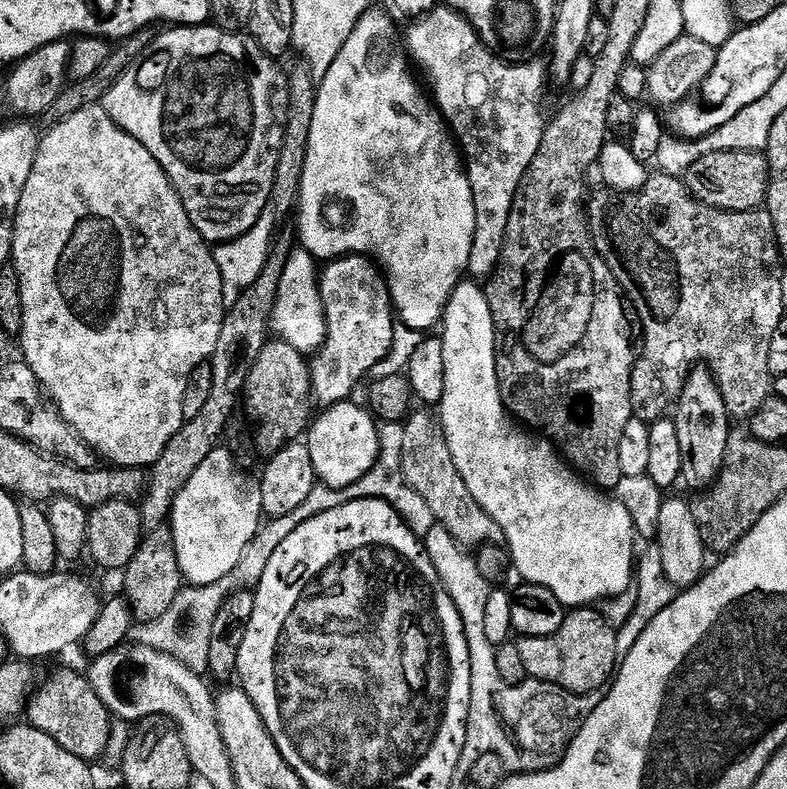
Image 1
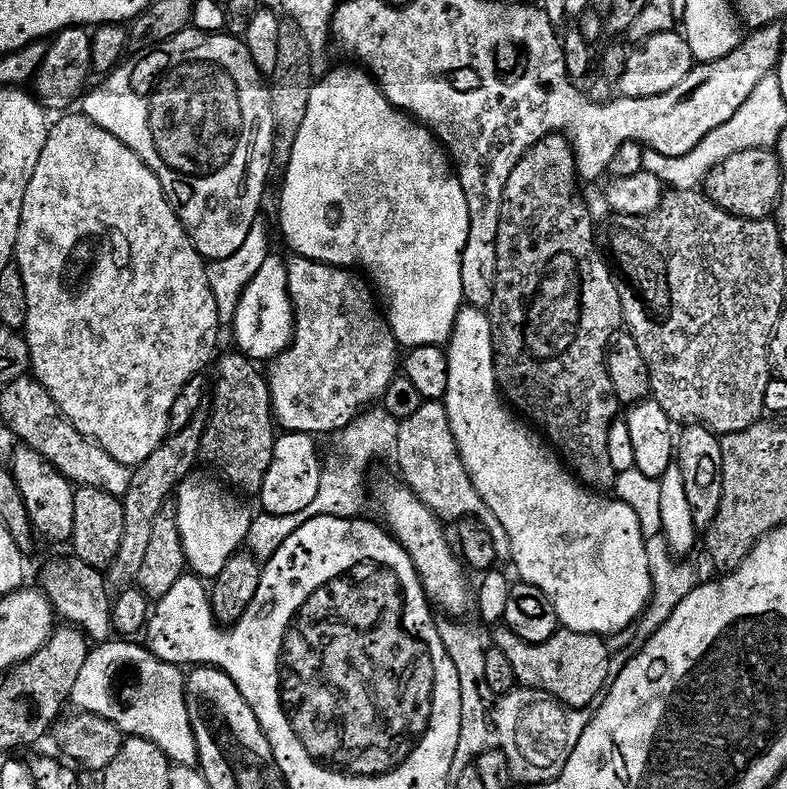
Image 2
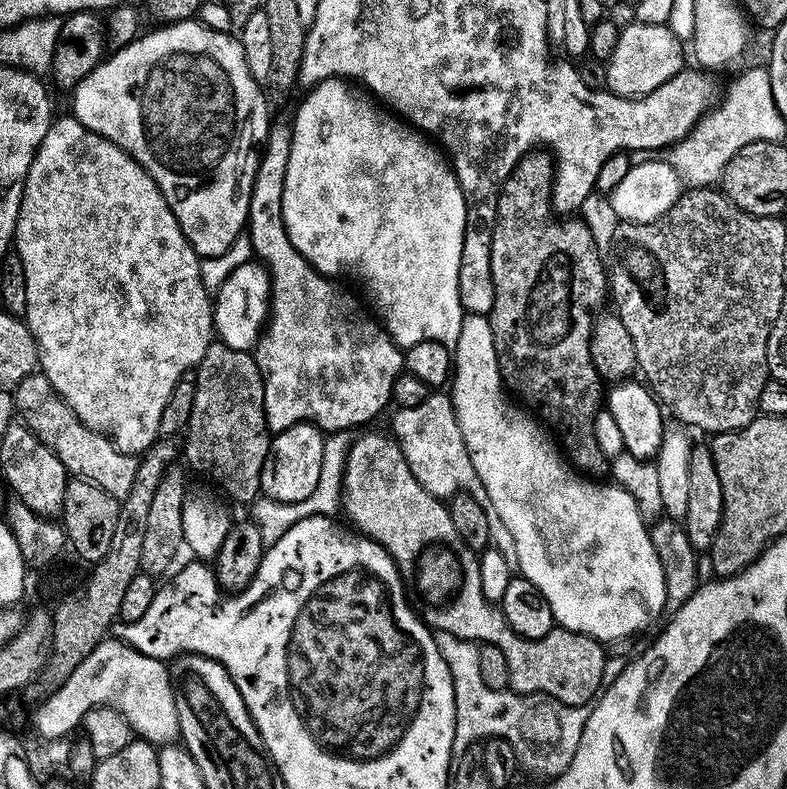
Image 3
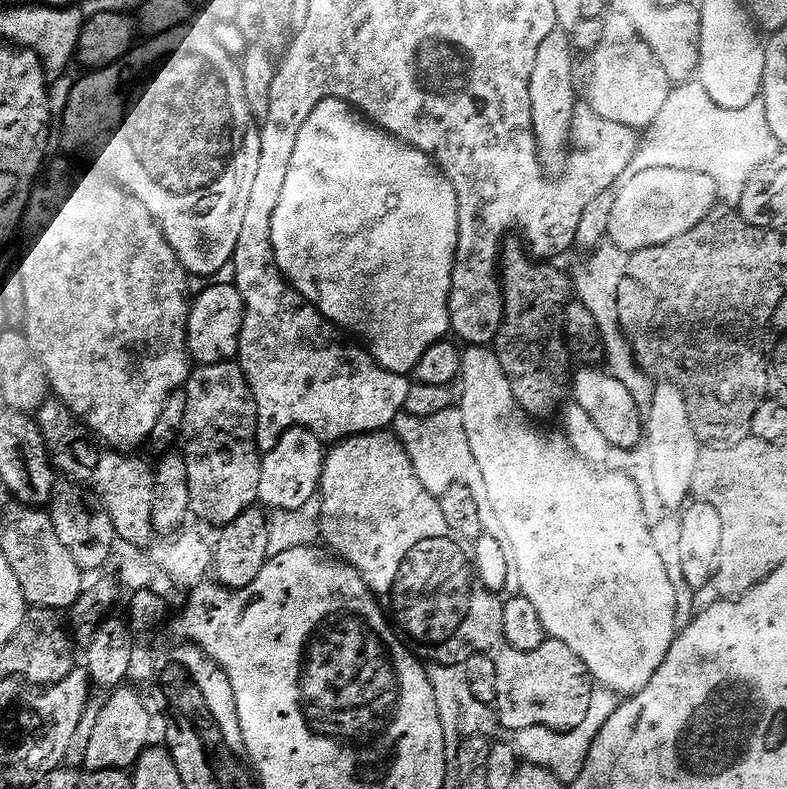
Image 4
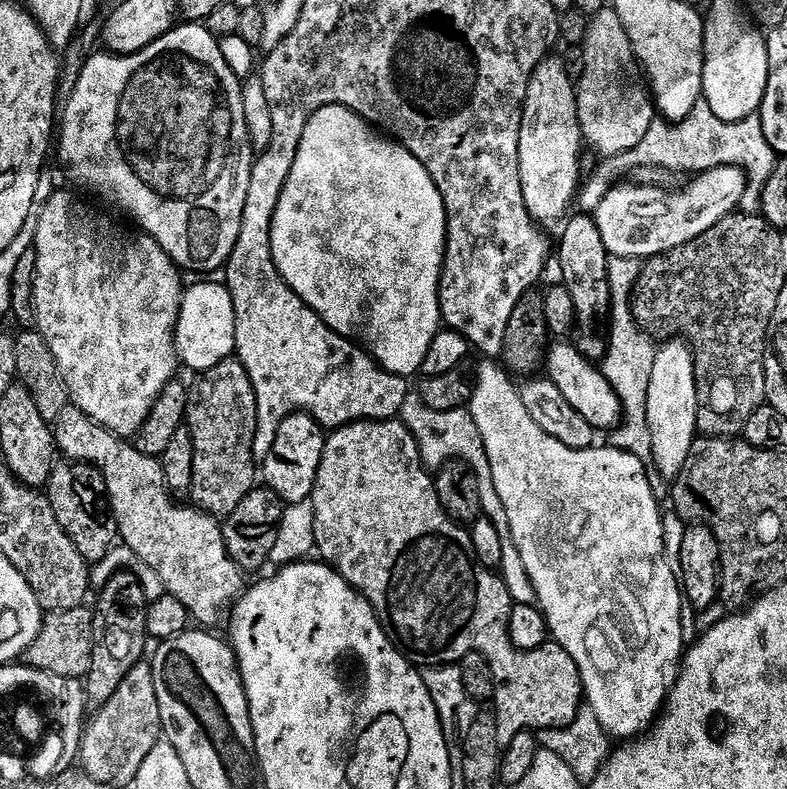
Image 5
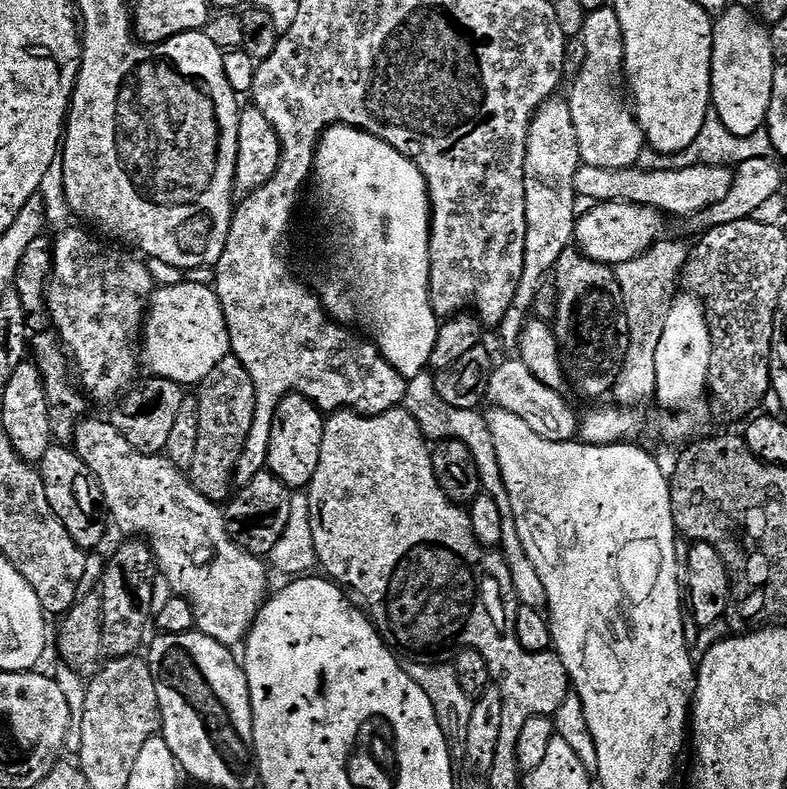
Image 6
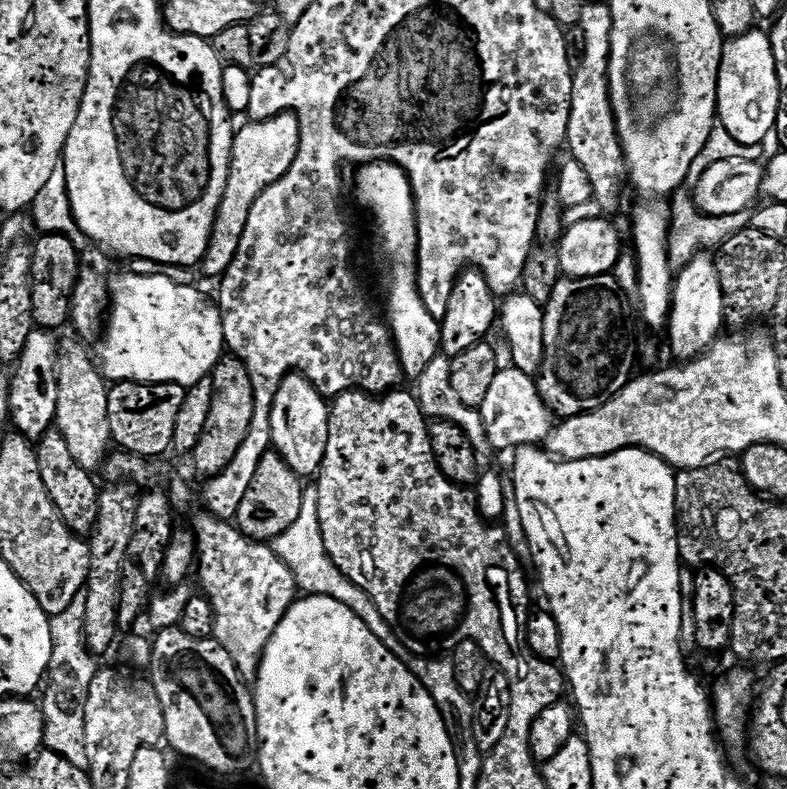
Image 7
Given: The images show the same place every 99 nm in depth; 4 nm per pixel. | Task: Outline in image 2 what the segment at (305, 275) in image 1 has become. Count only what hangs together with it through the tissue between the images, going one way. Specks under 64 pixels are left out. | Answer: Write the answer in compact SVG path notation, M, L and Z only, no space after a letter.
M271 263L262 266L255 278L254 287L248 287L242 294L234 323L235 347L245 356L264 362L271 361L287 350L292 345L294 335L294 305L289 295L288 282L282 278L281 273L279 276L272 272L272 268Z

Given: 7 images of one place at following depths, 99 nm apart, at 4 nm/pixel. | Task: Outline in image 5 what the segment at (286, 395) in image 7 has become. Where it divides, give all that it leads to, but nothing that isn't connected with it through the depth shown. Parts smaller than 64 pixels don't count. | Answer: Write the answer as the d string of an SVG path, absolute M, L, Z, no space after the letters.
M305 414L288 416L278 426L274 446L263 457L263 483L265 480L268 483L265 485L275 492L285 505L305 503L315 489L325 443L325 433L314 417Z

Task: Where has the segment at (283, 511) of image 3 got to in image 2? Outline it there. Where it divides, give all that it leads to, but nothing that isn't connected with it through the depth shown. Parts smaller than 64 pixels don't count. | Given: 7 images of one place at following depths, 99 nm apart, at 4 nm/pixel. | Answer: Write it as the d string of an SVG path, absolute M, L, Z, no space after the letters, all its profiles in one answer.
M372 406L365 409L345 429L337 433L337 446L348 448L350 454L348 462L342 464L338 457L334 456L321 467L318 495L298 514L270 515L265 512L257 513L248 531L246 541L247 549L261 562L267 562L286 542L290 534L301 528L306 522L320 516L346 517L355 519L366 506L366 488L364 476L360 469L368 467L372 461L378 458L391 459L398 448L398 436L400 434L400 421L393 417L382 406Z

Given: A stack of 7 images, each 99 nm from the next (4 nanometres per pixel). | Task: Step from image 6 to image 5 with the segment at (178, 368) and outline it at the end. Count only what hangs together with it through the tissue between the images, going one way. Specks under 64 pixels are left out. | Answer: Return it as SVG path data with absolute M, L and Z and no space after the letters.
M223 283L196 284L185 291L176 323L176 354L181 365L201 374L236 352L234 302Z

